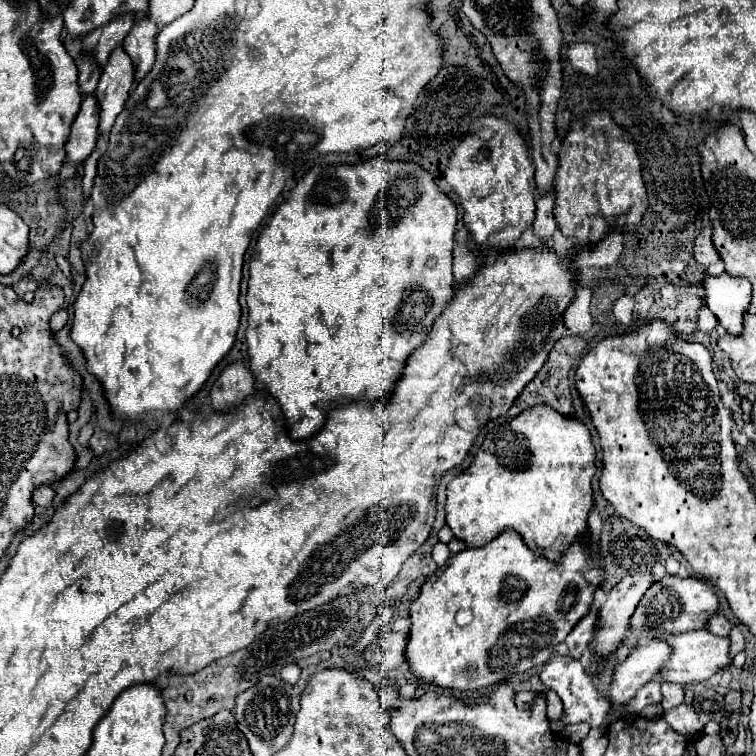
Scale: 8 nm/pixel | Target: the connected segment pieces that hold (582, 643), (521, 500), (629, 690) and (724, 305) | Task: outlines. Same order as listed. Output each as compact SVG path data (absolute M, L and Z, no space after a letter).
M592 608L592 610L576 624L576 628L566 636L564 644L568 646L568 656L580 660L582 652L588 648L588 644L590 644L592 638L594 638L596 618L598 618L598 616L596 616L596 610Z
M538 404L520 412L512 424L516 424L516 428L504 430L504 424L494 426L474 454L470 468L454 476L454 480L448 484L446 524L452 528L454 536L468 546L484 546L494 540L500 530L512 528L524 538L524 542L532 540L534 548L544 558L560 560L564 550L570 548L570 544L582 532L586 532L588 512L594 506L592 478L596 474L596 450L590 440L590 430L580 420L564 416L546 404Z
M650 640L616 666L612 688L608 692L612 704L626 704L646 682L658 680L660 668L670 656L670 646L660 640Z
M728 274L706 276L706 306L716 314L718 322L728 334L740 334L744 312L750 310L752 286L744 278L734 278Z

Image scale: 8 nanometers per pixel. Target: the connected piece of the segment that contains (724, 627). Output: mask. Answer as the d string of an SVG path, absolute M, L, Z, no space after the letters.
M714 614L712 618L710 618L710 622L708 622L708 626L706 626L712 634L716 634L716 636L730 636L730 622L722 616L722 614Z

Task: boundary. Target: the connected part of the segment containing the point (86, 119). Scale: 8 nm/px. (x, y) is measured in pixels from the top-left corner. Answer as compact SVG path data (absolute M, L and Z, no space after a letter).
M86 96L72 124L72 134L66 144L66 154L70 162L84 162L90 156L98 138L98 122L100 122L100 110L96 98Z

